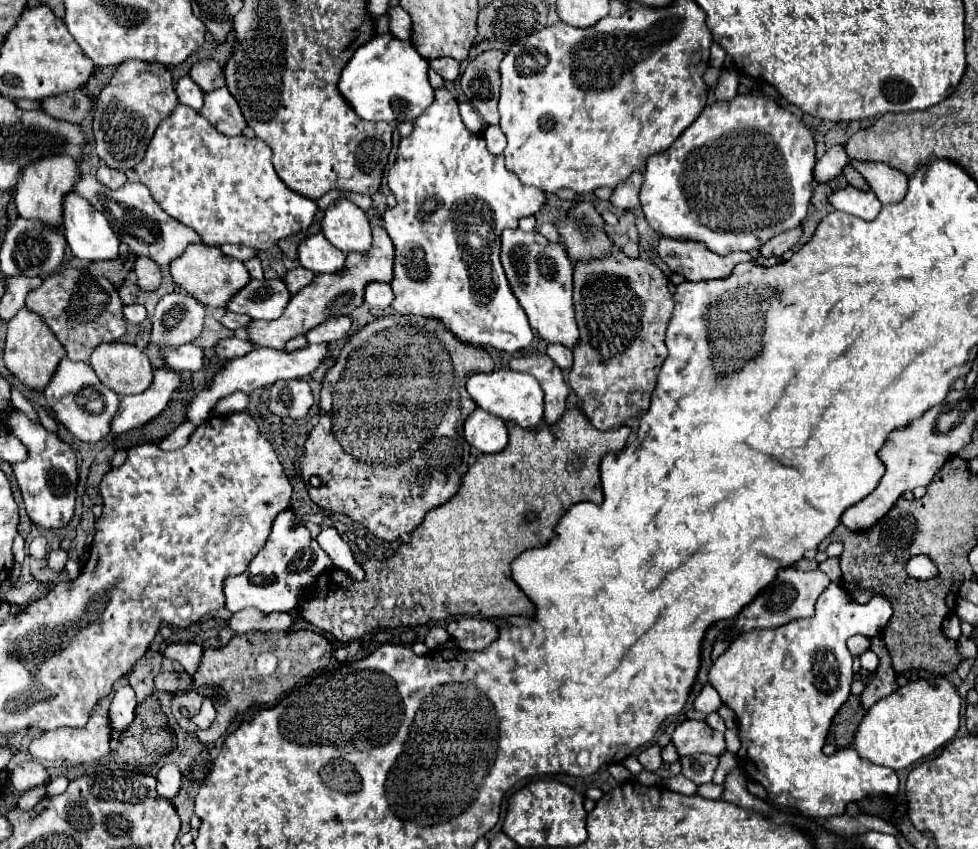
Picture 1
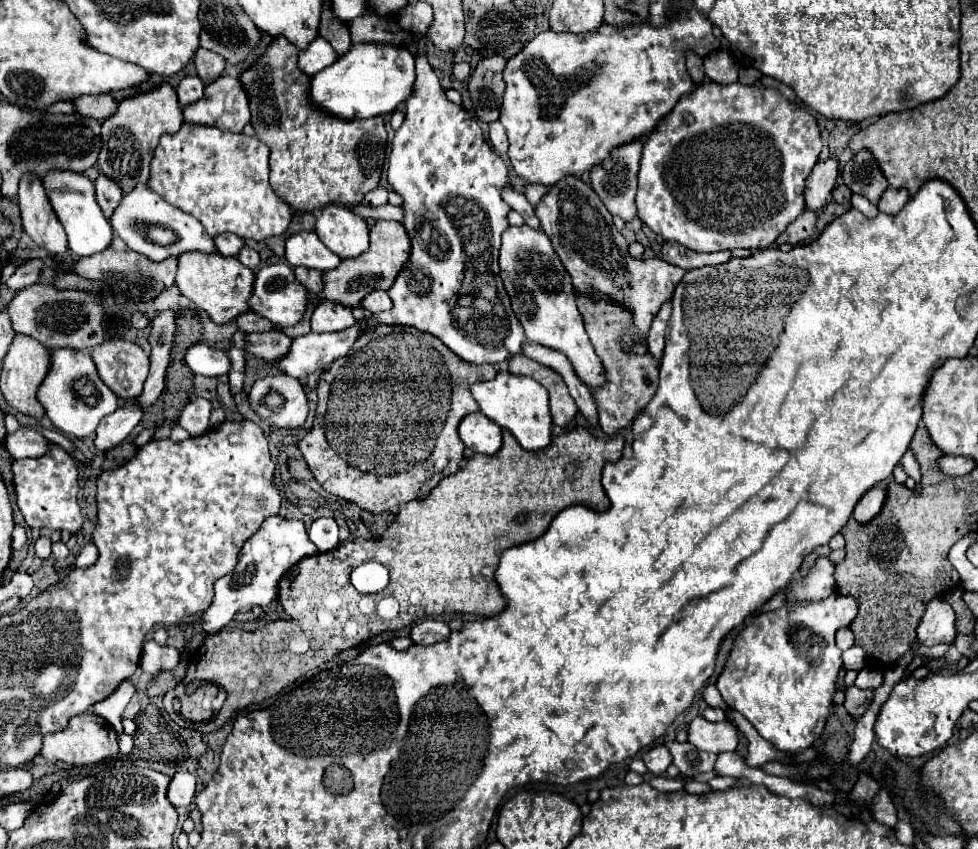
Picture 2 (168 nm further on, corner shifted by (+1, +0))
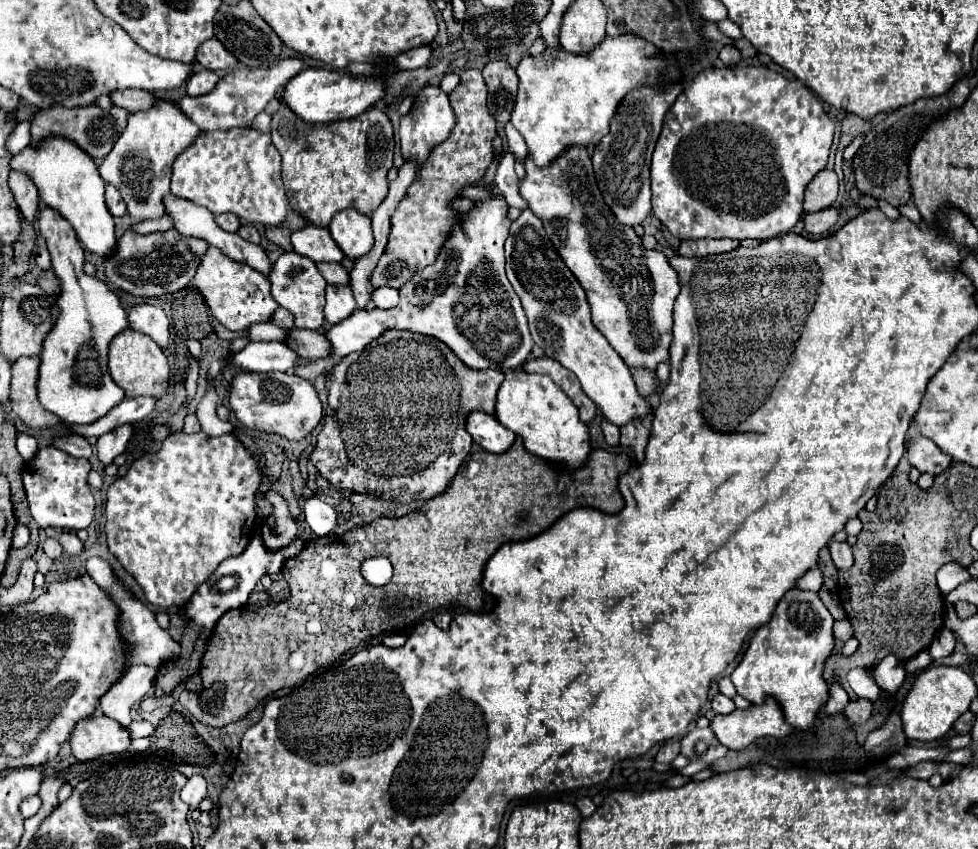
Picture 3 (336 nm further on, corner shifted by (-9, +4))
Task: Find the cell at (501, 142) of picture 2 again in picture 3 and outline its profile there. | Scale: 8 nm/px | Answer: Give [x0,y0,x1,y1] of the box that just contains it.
[505,125,527,161]

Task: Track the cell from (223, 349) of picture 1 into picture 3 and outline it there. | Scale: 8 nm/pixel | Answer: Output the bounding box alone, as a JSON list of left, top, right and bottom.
[289,329,331,361]

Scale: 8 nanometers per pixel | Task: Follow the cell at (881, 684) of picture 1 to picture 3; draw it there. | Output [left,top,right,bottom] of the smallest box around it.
[843,699,873,725]

